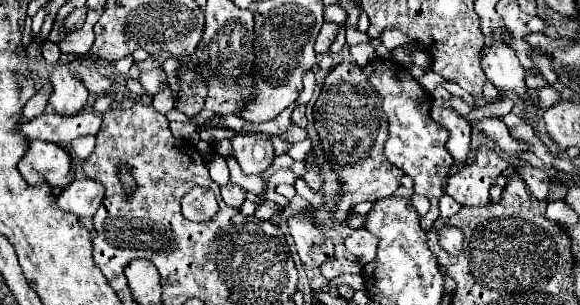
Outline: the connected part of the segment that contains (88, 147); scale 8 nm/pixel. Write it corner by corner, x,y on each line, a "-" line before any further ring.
81,137
81,139
77,139
77,141
71,143
75,157
81,159
81,161
83,161
87,155
91,155
93,145
95,145
95,137

